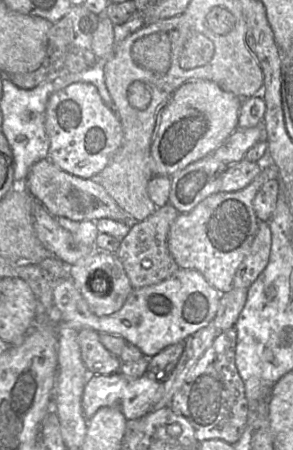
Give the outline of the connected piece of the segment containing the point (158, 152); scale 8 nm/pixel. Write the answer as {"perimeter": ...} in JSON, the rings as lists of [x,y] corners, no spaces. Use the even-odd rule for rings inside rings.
{"perimeter":[[[190,79],[173,93],[158,112],[151,142],[153,176],[171,177],[189,164],[212,154],[237,128],[242,98],[223,91],[216,83],[205,79]]]}

